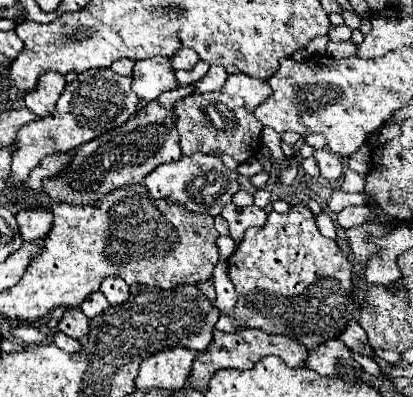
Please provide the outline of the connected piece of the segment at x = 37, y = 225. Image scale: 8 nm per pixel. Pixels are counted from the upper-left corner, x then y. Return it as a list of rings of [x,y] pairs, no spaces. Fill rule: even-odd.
[[[27,208],[17,214],[17,224],[23,240],[41,240],[53,226],[53,214],[47,210]]]

